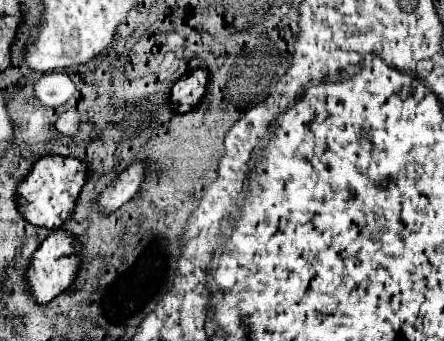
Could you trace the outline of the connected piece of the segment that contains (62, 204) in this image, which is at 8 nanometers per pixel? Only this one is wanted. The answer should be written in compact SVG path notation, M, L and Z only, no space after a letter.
M44 156L34 164L26 180L18 188L20 214L34 226L58 230L66 220L74 216L78 196L90 178L90 166L78 158L68 156Z

